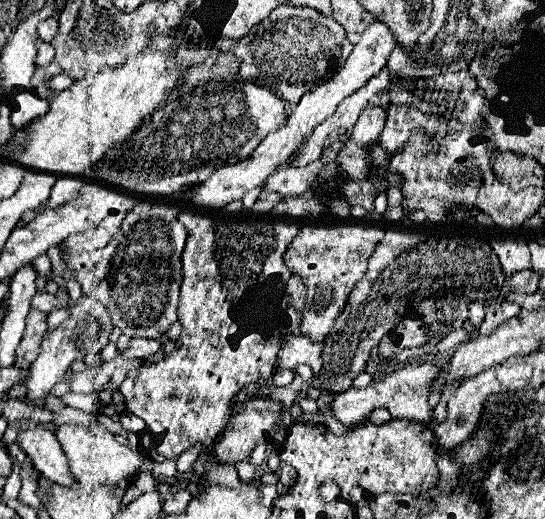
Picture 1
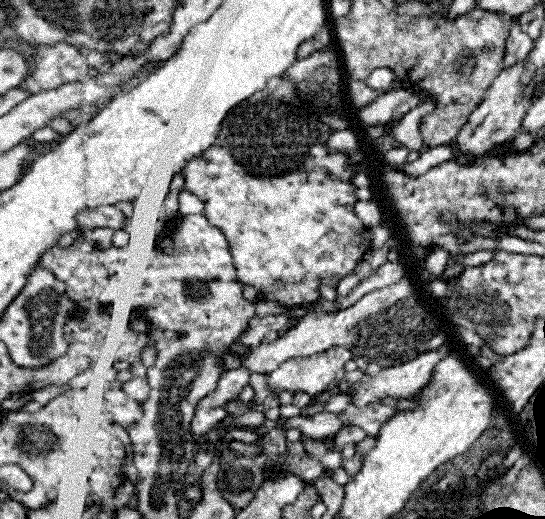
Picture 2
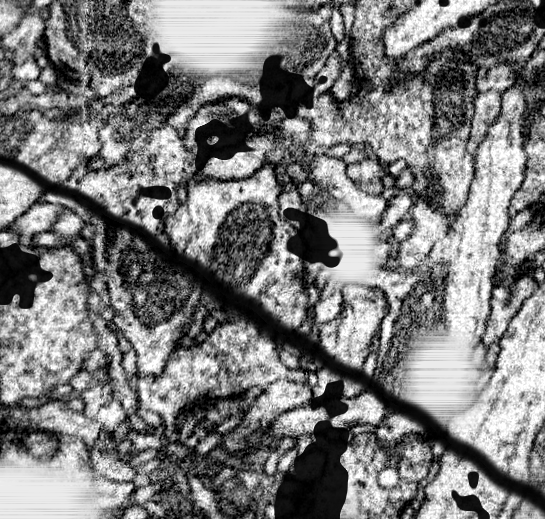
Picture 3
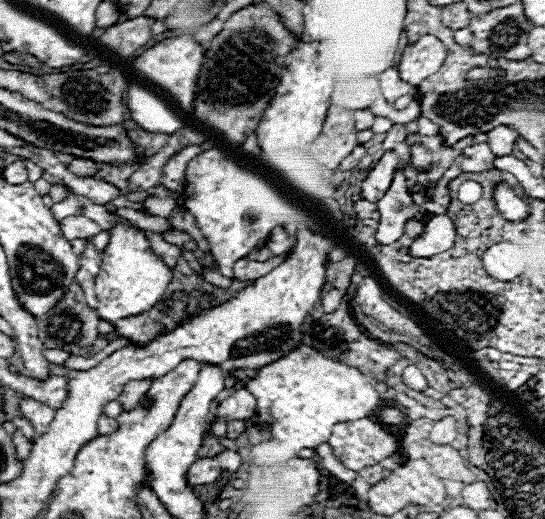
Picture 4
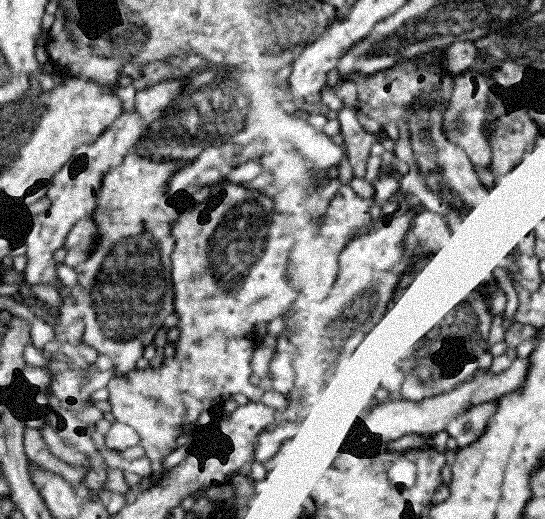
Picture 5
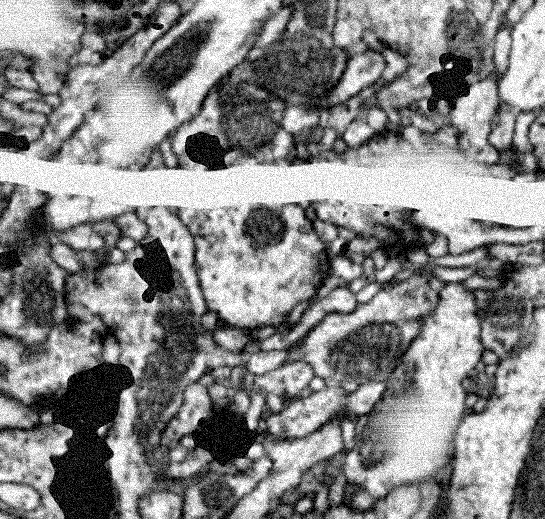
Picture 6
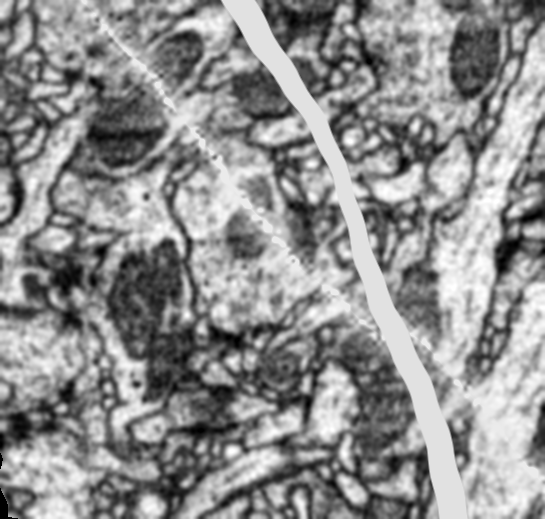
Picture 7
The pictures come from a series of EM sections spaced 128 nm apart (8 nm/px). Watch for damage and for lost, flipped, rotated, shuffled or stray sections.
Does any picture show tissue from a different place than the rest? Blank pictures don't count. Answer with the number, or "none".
4

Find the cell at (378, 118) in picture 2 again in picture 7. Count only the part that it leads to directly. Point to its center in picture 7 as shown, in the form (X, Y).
(272, 131)

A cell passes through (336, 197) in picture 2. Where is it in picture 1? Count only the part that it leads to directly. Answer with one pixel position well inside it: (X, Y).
(232, 291)

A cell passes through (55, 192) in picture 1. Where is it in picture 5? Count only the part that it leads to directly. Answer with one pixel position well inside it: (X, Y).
(74, 194)

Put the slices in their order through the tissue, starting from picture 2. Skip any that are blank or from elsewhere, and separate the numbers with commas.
2, 6, 7, 3, 5, 1

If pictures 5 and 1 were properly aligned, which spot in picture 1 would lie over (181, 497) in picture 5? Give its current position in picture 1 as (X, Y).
(191, 490)

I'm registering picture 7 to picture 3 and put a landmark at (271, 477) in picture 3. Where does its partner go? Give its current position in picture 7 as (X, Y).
(257, 503)

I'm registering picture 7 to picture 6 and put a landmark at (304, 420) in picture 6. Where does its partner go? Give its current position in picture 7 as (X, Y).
(300, 420)

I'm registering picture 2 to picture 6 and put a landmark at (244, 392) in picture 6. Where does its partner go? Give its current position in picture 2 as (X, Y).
(276, 373)

